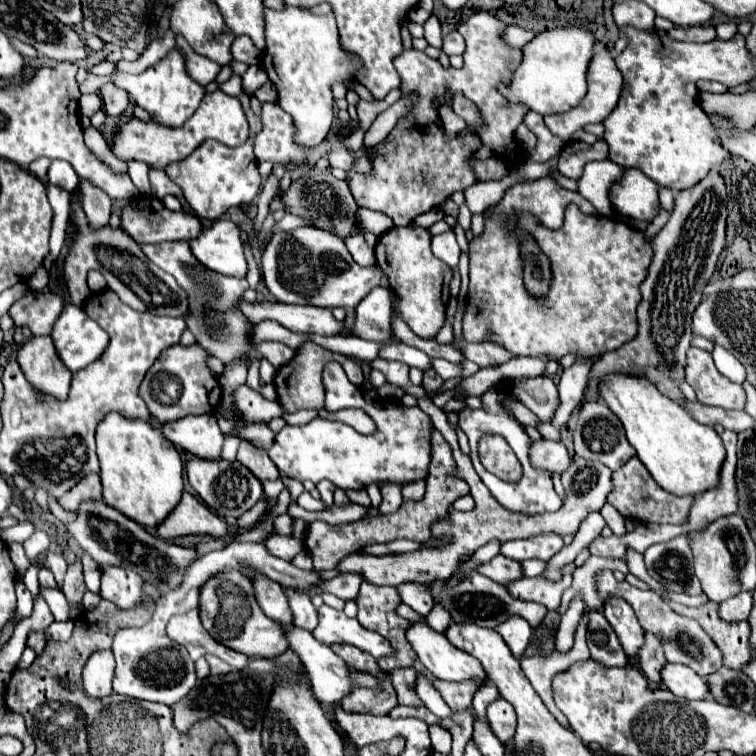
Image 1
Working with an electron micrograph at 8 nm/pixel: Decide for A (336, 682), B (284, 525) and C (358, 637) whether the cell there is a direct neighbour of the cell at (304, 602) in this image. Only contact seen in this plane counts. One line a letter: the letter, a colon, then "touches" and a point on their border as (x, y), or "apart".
A: touches (301, 626)
B: apart
C: touches (318, 619)

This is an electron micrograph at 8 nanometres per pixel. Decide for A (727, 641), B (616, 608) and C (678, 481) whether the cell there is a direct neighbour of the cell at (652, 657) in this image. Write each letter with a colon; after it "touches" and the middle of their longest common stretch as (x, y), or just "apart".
A: apart
B: touches (640, 646)
C: apart

